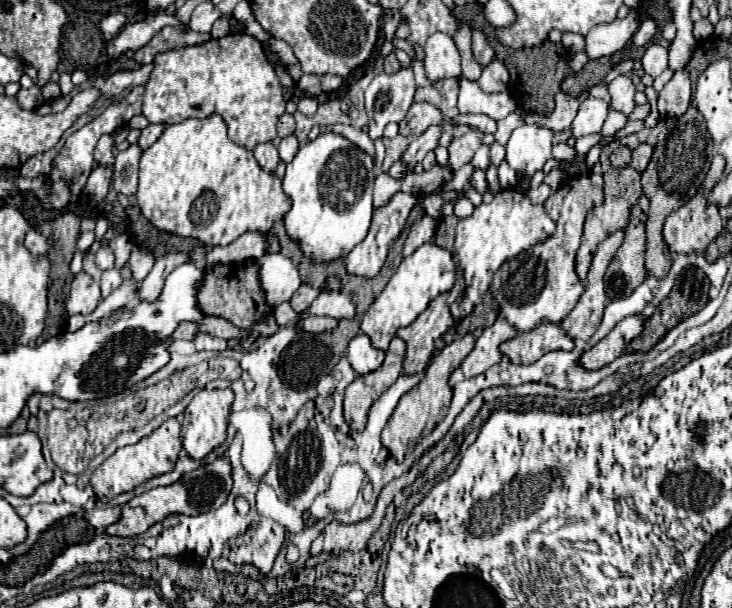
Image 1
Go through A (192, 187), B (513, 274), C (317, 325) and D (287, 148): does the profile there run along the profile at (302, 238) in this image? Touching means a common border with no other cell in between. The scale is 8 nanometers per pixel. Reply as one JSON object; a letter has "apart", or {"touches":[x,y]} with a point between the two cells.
{"A":{"touches":[288,197]},"B":"apart","C":"apart","D":{"touches":[294,155]}}

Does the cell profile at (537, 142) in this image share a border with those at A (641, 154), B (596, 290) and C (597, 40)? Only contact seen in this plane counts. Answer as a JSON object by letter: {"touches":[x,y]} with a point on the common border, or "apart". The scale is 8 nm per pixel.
{"A":"apart","B":"apart","C":"apart"}

